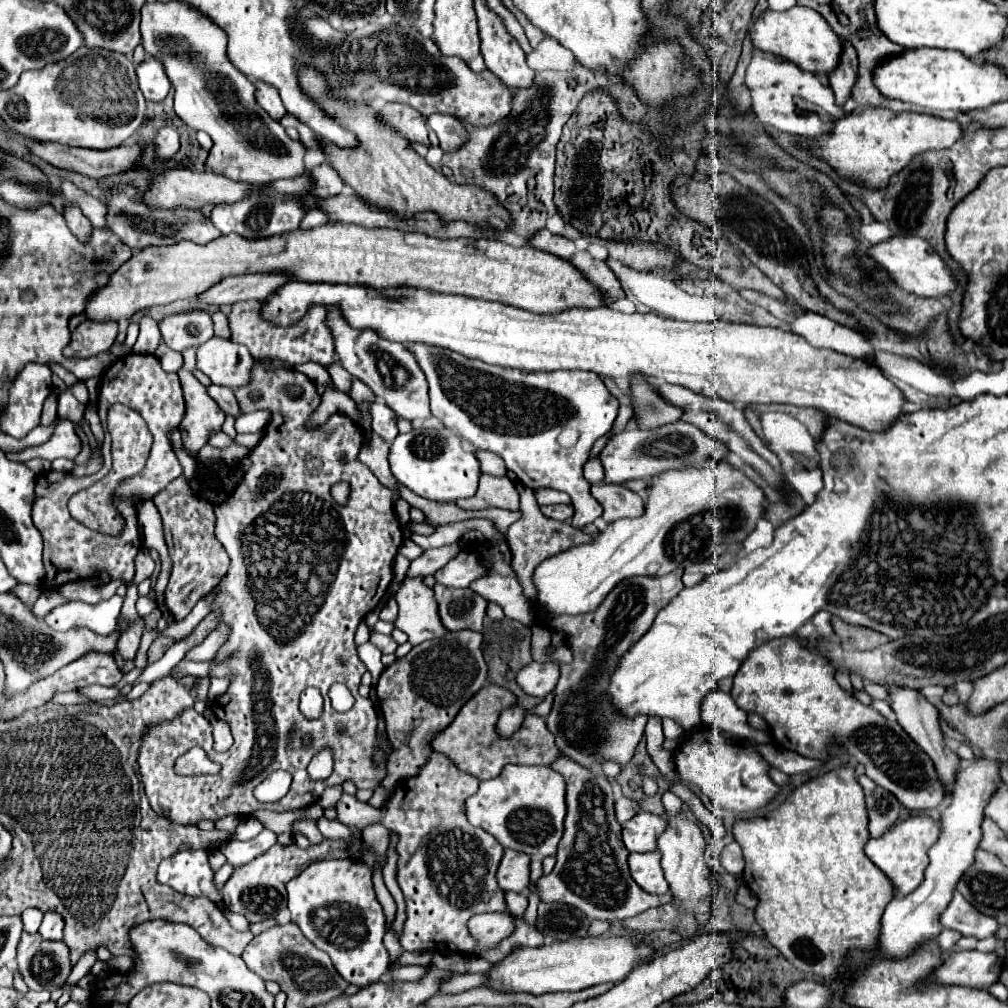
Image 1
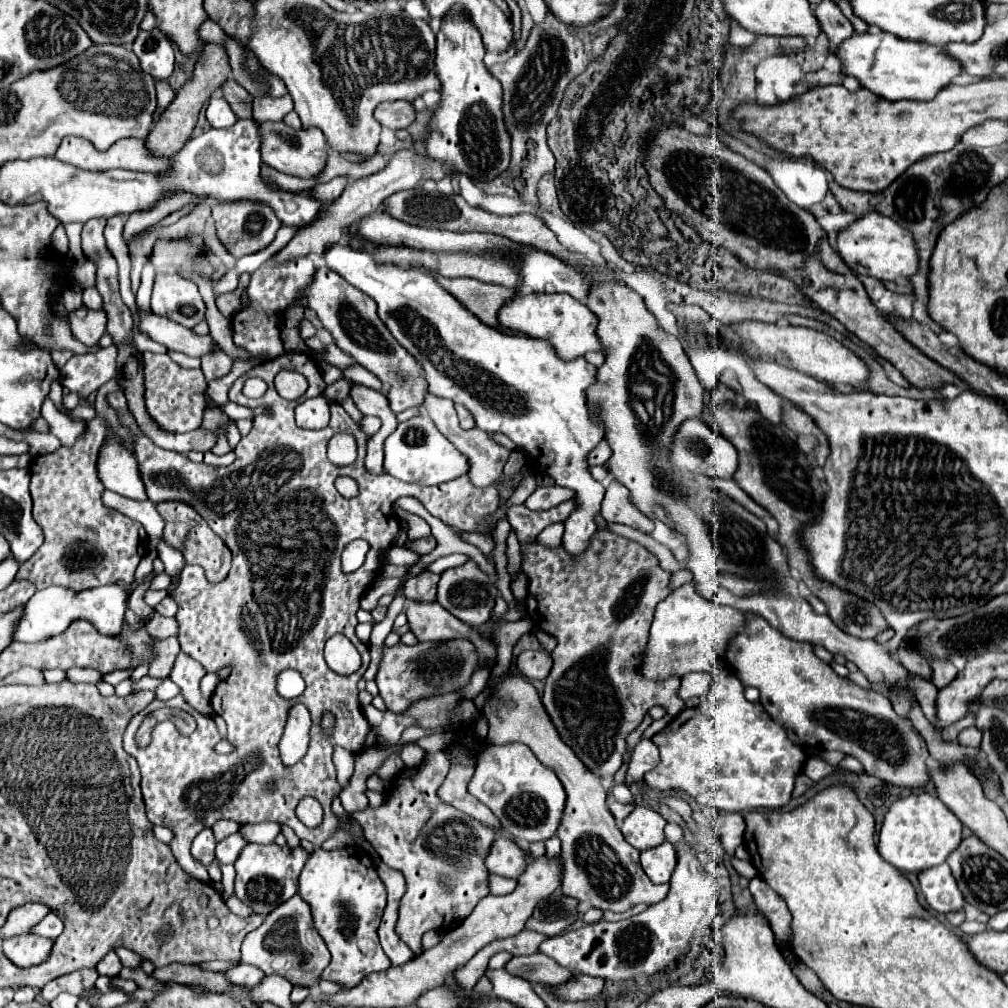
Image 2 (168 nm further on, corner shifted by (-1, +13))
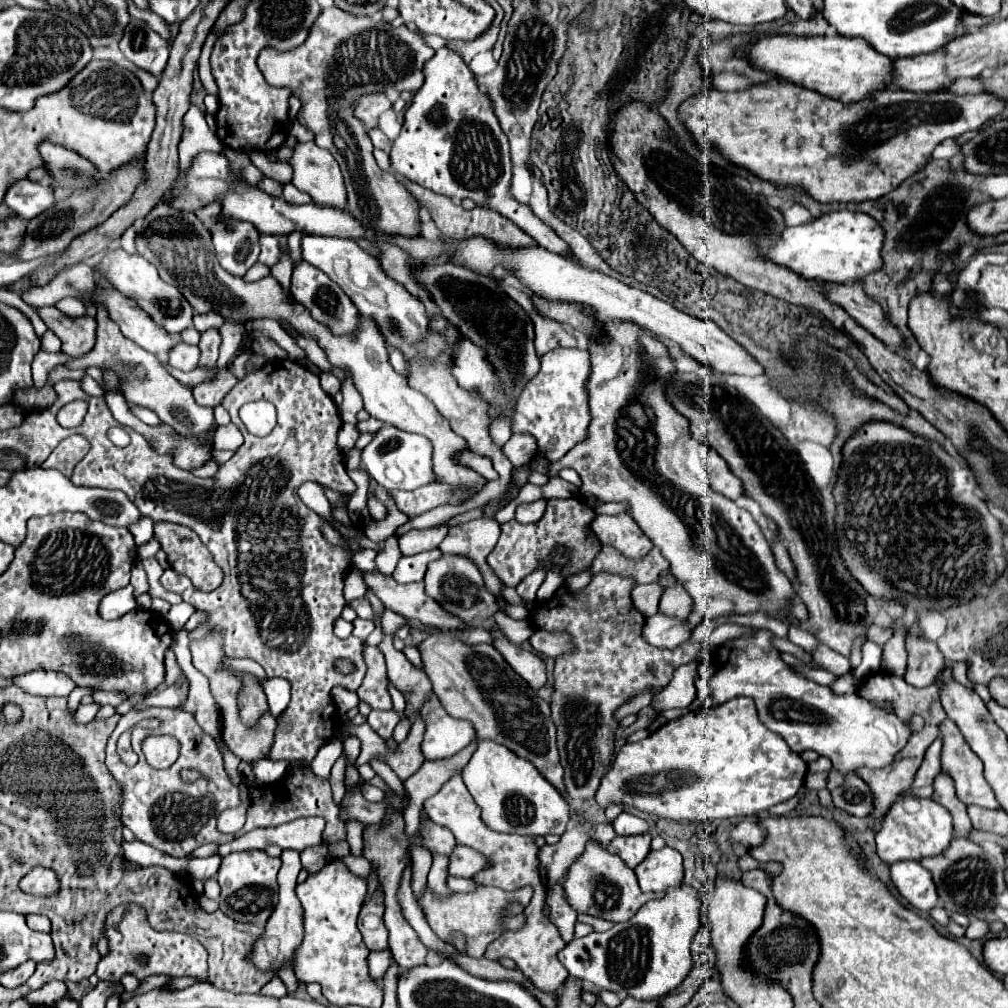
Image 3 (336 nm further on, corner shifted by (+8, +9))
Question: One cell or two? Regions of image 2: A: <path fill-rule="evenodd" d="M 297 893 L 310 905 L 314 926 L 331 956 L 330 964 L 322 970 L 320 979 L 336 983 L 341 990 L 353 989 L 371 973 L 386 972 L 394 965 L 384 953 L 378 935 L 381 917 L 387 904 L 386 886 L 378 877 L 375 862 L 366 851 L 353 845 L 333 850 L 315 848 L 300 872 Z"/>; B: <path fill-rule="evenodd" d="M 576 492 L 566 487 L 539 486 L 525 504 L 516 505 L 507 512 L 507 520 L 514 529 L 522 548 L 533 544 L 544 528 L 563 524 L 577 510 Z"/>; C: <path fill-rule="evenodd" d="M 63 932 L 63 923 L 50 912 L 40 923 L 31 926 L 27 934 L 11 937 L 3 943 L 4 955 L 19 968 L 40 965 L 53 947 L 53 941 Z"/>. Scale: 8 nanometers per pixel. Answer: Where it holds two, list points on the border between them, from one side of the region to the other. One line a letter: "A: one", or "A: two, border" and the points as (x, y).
A: one
B: two, border (574, 500), (565, 500), (545, 510), (534, 510), (524, 505)
C: two, border (26, 934), (41, 936), (52, 942)

